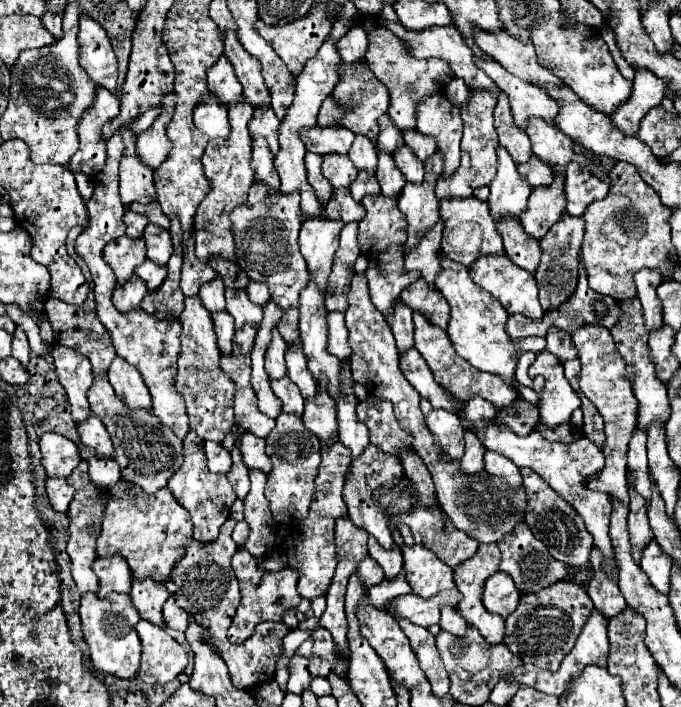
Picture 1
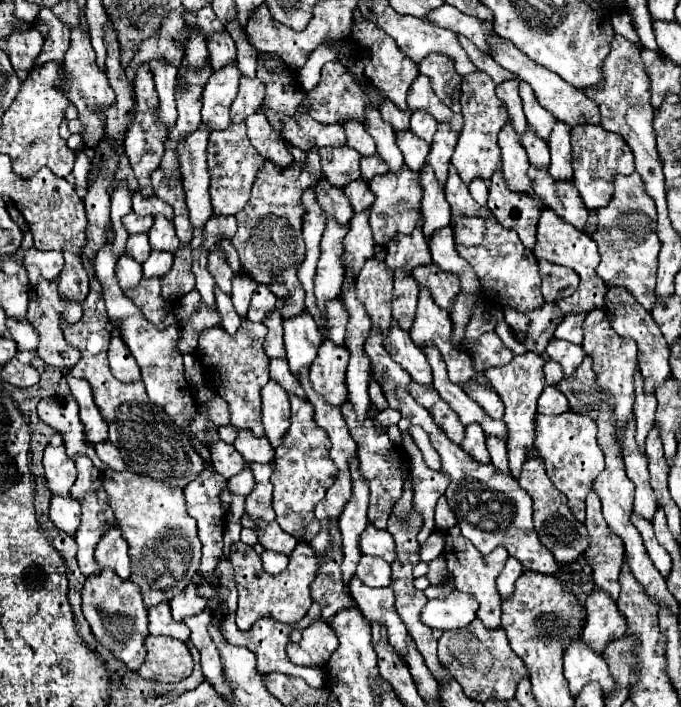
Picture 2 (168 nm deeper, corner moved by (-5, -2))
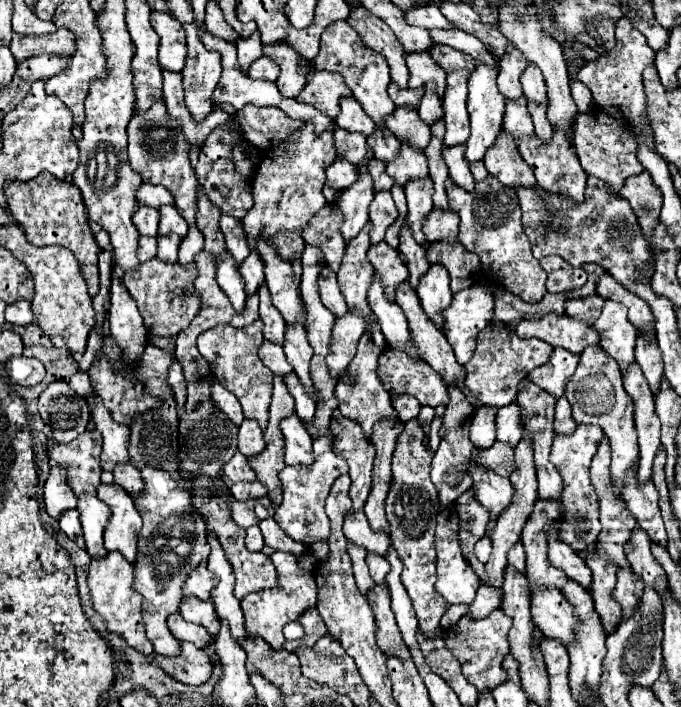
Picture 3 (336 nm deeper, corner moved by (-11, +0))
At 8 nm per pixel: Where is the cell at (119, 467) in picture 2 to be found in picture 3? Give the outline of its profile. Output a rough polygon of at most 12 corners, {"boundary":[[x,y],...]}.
{"boundary":[[132,462],[116,464],[114,478],[130,494],[140,492],[140,470]]}

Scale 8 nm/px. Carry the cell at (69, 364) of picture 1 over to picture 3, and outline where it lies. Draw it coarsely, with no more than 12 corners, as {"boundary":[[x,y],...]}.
{"boundary":[[96,394],[92,422],[104,438],[102,470],[130,460],[128,426],[114,422]]}

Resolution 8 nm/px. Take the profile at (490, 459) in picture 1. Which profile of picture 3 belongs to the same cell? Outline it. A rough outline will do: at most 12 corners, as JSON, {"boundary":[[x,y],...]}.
{"boundary":[[516,402],[496,414],[496,440],[514,448],[522,434]]}

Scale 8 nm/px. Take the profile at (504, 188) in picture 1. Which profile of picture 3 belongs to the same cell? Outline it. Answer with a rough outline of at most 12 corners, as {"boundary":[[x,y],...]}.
{"boundary":[[524,96],[508,100],[504,128],[514,136],[532,136],[534,124],[528,116]]}

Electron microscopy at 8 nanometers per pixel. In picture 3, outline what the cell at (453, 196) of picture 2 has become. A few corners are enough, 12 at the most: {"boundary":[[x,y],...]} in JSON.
{"boundary":[[464,146],[444,148],[454,184],[474,192],[476,180],[464,160]]}

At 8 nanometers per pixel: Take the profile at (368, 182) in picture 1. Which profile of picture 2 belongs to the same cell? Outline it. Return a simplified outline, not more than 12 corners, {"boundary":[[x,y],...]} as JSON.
{"boundary":[[380,154],[360,160],[362,178],[370,180],[376,174],[388,172]]}

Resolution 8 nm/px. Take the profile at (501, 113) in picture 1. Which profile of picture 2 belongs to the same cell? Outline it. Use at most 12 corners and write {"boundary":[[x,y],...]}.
{"boundary":[[518,80],[496,86],[506,104],[510,122],[522,138],[526,118],[518,96]]}

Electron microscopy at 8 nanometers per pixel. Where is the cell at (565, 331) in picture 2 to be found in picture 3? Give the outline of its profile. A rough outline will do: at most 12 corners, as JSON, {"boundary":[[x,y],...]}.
{"boundary":[[598,294],[568,300],[566,314],[594,324],[604,306]]}

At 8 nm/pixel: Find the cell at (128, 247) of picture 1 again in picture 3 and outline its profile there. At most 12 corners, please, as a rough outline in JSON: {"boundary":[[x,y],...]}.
{"boundary":[[140,236],[140,262],[156,256],[156,238]]}

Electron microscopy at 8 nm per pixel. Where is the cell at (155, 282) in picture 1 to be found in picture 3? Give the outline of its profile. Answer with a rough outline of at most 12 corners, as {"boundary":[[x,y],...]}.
{"boundary":[[174,234],[158,236],[158,254],[162,262],[178,260],[180,238]]}

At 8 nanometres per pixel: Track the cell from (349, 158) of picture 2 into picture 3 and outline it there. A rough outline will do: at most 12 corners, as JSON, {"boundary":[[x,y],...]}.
{"boundary":[[334,130],[338,158],[360,168],[368,156],[362,134]]}

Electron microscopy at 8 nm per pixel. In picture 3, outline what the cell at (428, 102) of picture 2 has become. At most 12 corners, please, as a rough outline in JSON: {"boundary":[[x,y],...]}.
{"boundary":[[428,52],[406,54],[410,70],[408,88],[434,82],[444,96],[446,76]]}

